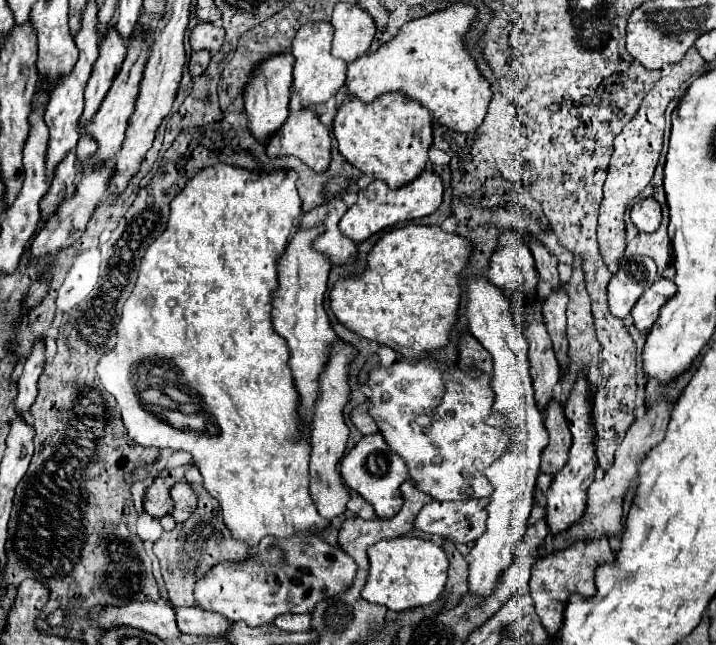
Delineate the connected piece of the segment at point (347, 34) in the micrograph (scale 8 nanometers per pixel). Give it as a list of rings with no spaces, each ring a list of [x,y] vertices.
[[[338,1],[334,5],[332,25],[336,29],[332,53],[346,61],[354,61],[364,55],[376,33],[374,17],[366,9],[346,1]]]

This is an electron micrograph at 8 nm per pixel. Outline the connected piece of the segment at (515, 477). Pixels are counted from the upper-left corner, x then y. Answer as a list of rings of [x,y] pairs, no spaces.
[[[468,277],[464,281],[464,293],[468,297],[466,301],[466,319],[468,319],[468,329],[470,333],[484,345],[484,349],[492,355],[494,359],[494,371],[492,371],[492,391],[496,393],[496,401],[494,401],[494,411],[496,415],[490,417],[492,425],[508,425],[512,437],[514,437],[514,445],[498,459],[494,461],[490,467],[484,469],[484,475],[488,477],[488,481],[494,487],[494,493],[490,497],[490,505],[488,505],[488,521],[486,521],[486,533],[476,541],[476,545],[470,551],[470,567],[468,567],[468,593],[476,595],[476,597],[490,597],[498,585],[498,579],[502,575],[502,571],[512,563],[514,559],[514,549],[518,545],[518,541],[522,539],[524,531],[526,531],[526,521],[528,515],[532,511],[534,505],[534,485],[536,485],[536,477],[540,473],[540,455],[542,449],[546,447],[548,441],[548,433],[544,429],[542,423],[542,413],[538,409],[538,403],[534,399],[534,389],[532,389],[532,379],[530,379],[530,365],[528,365],[528,345],[526,339],[518,333],[518,327],[514,323],[514,317],[510,313],[510,303],[504,297],[502,289],[492,285],[486,277]]]

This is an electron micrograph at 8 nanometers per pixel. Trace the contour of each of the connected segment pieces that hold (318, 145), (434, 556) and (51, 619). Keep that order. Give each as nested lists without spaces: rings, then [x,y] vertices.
[[[290,109],[288,119],[282,123],[282,127],[270,135],[270,139],[266,141],[266,153],[270,157],[278,157],[278,155],[294,155],[298,159],[302,159],[310,169],[314,171],[324,171],[330,165],[330,131],[324,127],[324,123],[318,119],[318,115],[310,109],[300,109],[294,111]]]
[[[398,537],[390,541],[378,541],[368,549],[368,581],[362,589],[362,597],[370,603],[384,605],[390,611],[414,609],[434,603],[444,591],[448,579],[448,557],[440,545],[420,537]]]
[[[56,609],[56,611],[52,611],[52,613],[48,613],[48,615],[44,617],[44,621],[46,621],[50,627],[58,627],[58,625],[62,625],[66,619],[68,619],[68,613],[66,613],[64,609]]]

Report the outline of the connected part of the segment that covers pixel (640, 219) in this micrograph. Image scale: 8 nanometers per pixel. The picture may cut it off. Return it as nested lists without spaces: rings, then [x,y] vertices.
[[[652,197],[648,199],[640,199],[632,205],[630,211],[630,219],[636,225],[636,229],[640,233],[652,233],[654,229],[658,229],[660,221],[662,221],[662,209],[660,203]]]

